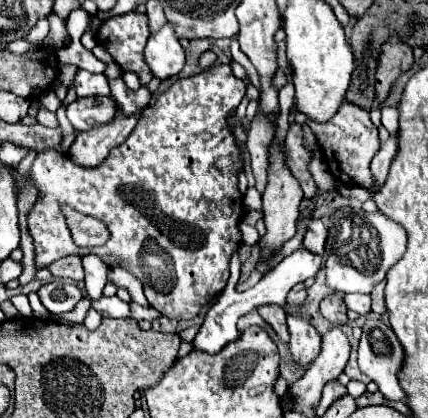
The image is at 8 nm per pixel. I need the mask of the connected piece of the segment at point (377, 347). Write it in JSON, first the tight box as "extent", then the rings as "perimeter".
{"extent":[359,317,405,401],"perimeter":[[[369,317],[363,323],[363,337],[359,341],[359,369],[369,375],[387,401],[405,401],[397,371],[403,363],[403,349],[387,323]]]}

